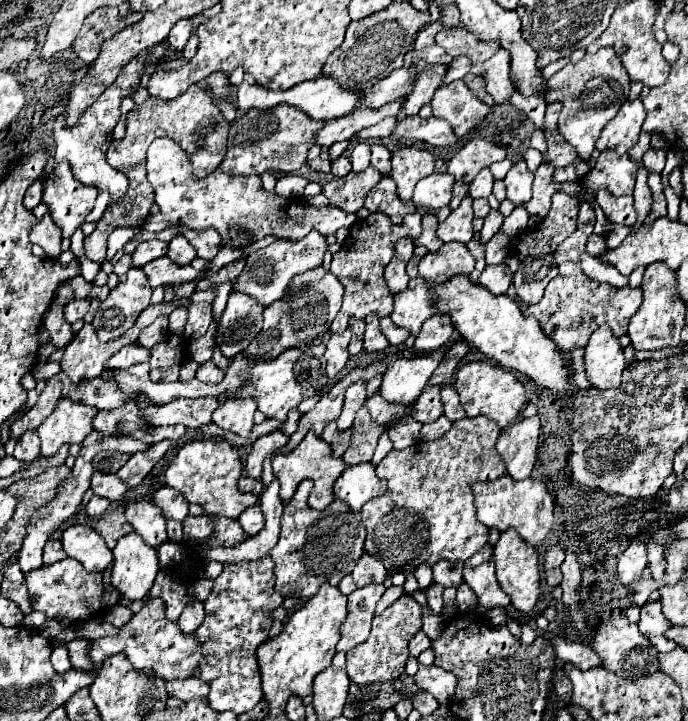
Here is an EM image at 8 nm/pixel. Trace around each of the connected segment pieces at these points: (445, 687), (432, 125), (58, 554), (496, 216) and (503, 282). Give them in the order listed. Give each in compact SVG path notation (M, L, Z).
M434 664L432 666L420 666L414 680L422 690L430 692L440 704L450 702L450 696L454 696L454 688L458 684L456 676L450 670L438 668Z
M406 116L404 120L398 122L394 134L398 138L410 138L410 140L422 140L432 146L454 146L458 142L458 136L446 124L446 120L430 116L430 118L420 118L420 116Z
M48 540L44 548L44 566L50 566L54 562L60 562L66 558L66 552L62 550L60 540Z
M492 210L492 212L484 218L484 226L482 226L482 230L480 230L480 242L486 244L486 242L500 230L502 222L504 222L504 216L502 216L498 210Z
M506 264L486 266L484 272L480 274L478 282L494 294L506 294L510 288L510 282L512 282L512 272Z

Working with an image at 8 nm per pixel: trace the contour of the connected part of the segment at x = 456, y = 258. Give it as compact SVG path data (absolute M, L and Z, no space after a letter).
M448 242L442 244L438 252L428 252L420 264L420 276L428 282L446 282L448 278L456 274L470 274L474 268L474 258L468 252L466 244L458 242Z

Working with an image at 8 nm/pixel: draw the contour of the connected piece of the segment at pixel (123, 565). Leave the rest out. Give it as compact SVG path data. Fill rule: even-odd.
M132 532L118 540L112 554L112 586L124 600L142 600L160 570L156 548L144 544L142 538Z

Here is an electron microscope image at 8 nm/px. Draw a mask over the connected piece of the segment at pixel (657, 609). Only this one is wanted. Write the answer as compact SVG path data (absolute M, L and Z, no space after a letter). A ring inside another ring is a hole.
M648 602L642 606L642 612L640 612L640 632L646 636L646 638L652 638L652 636L660 636L664 634L672 624L666 620L666 616L662 614L662 606L660 602Z

